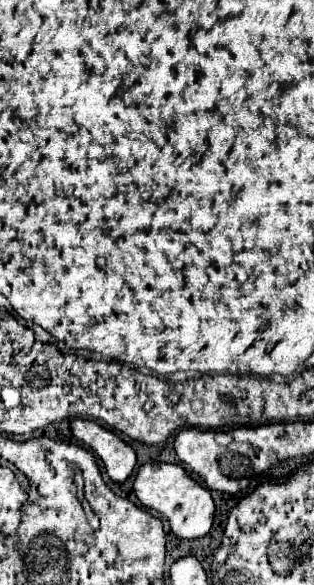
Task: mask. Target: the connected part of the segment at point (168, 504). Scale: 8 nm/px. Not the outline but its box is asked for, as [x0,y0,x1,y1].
[134,464,214,540]

